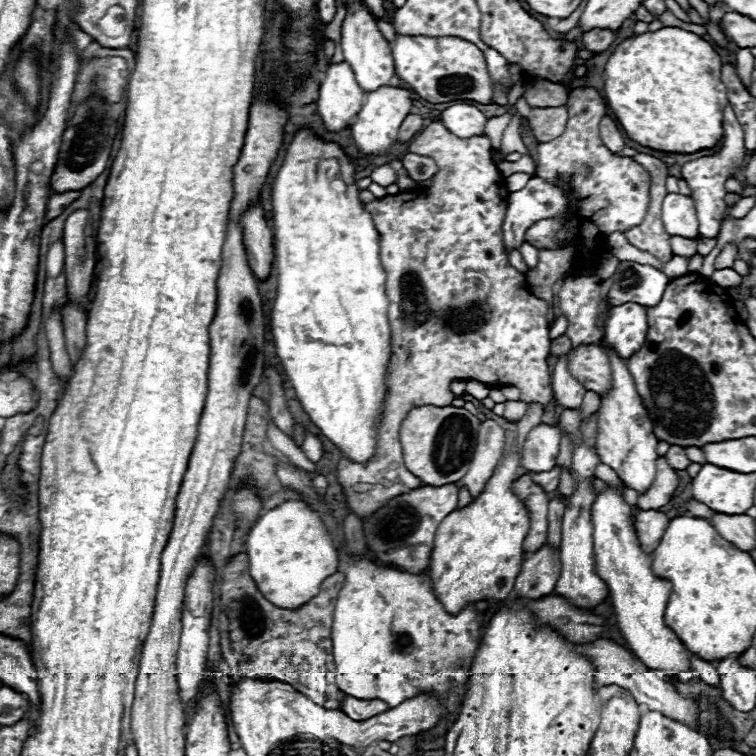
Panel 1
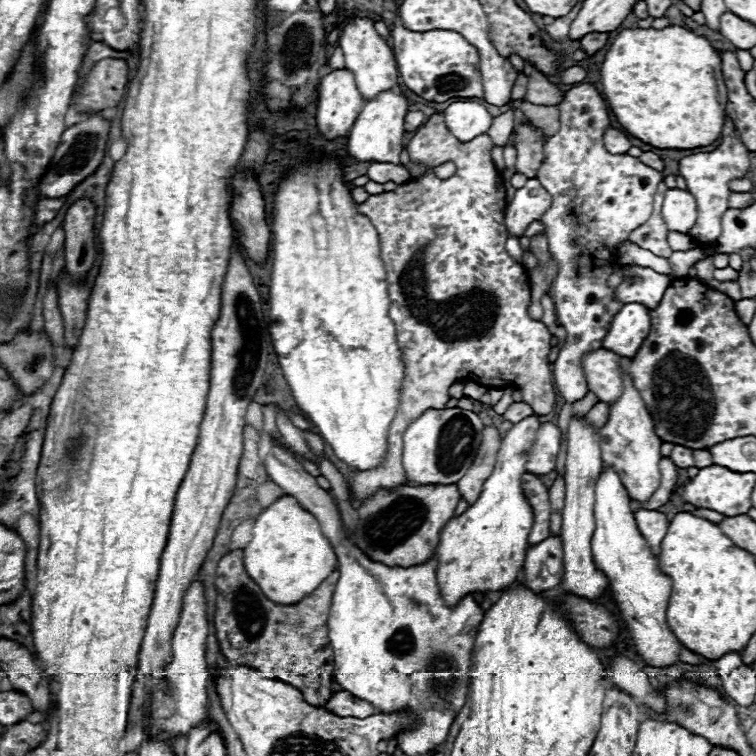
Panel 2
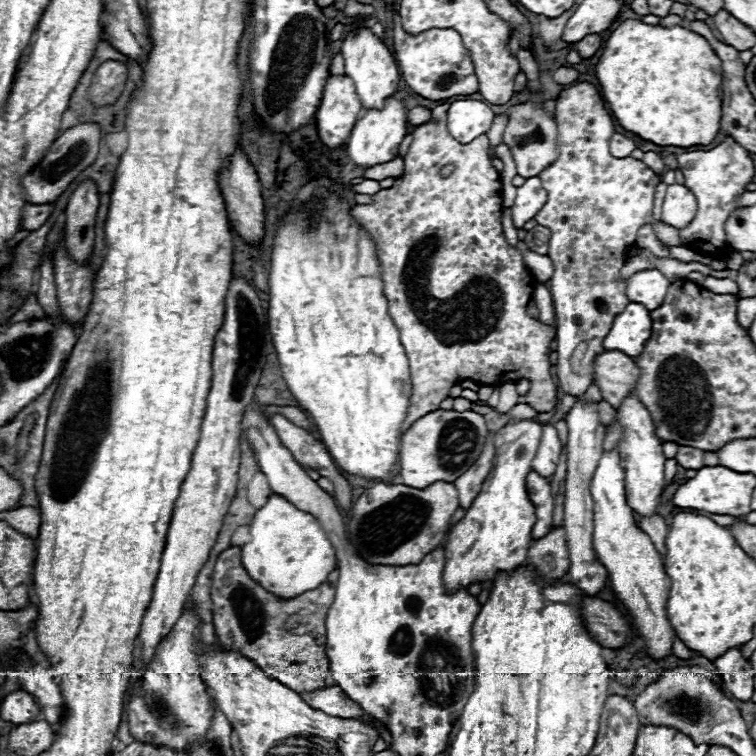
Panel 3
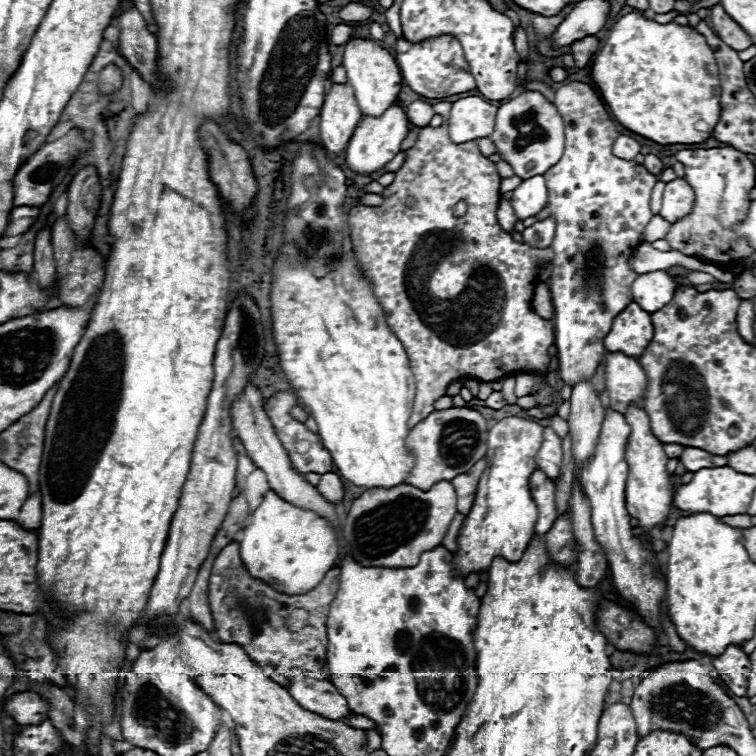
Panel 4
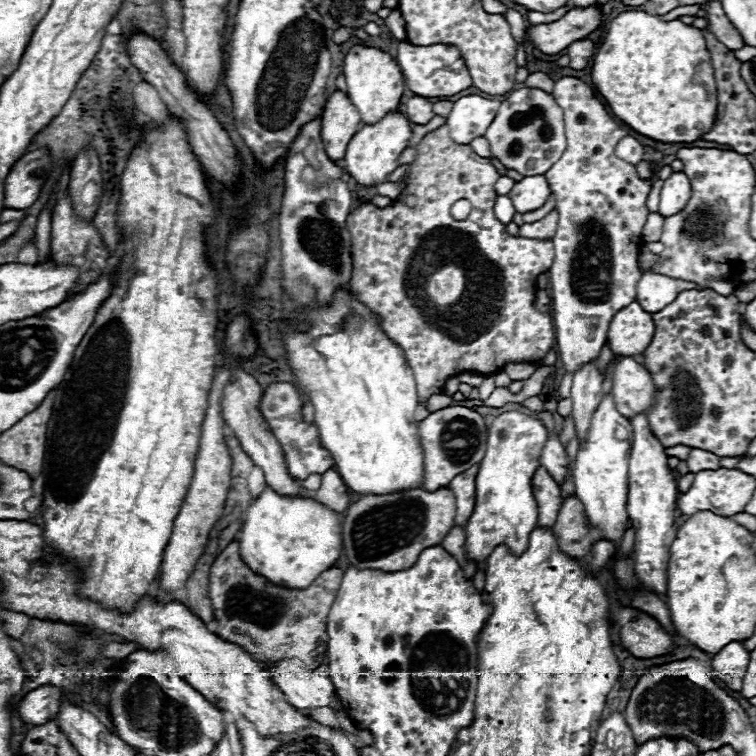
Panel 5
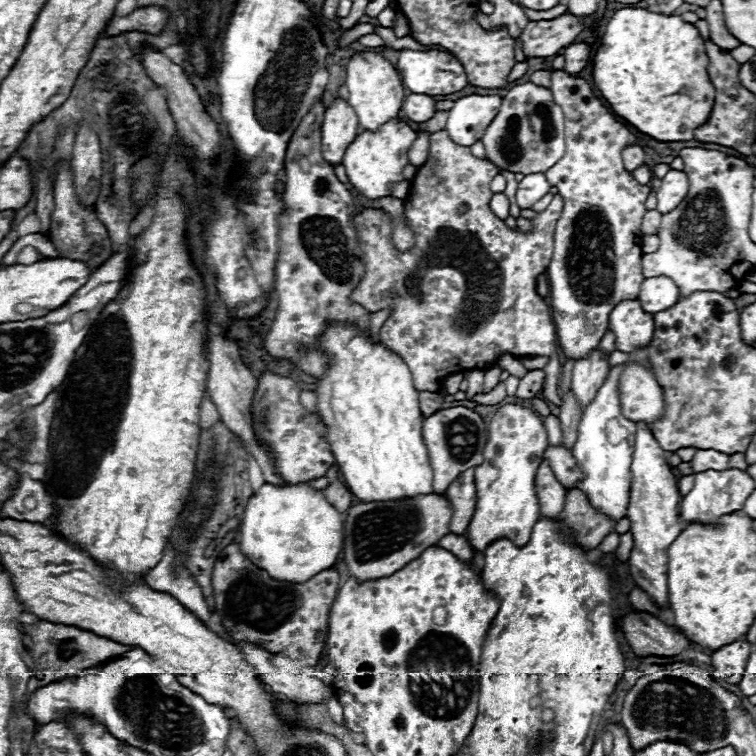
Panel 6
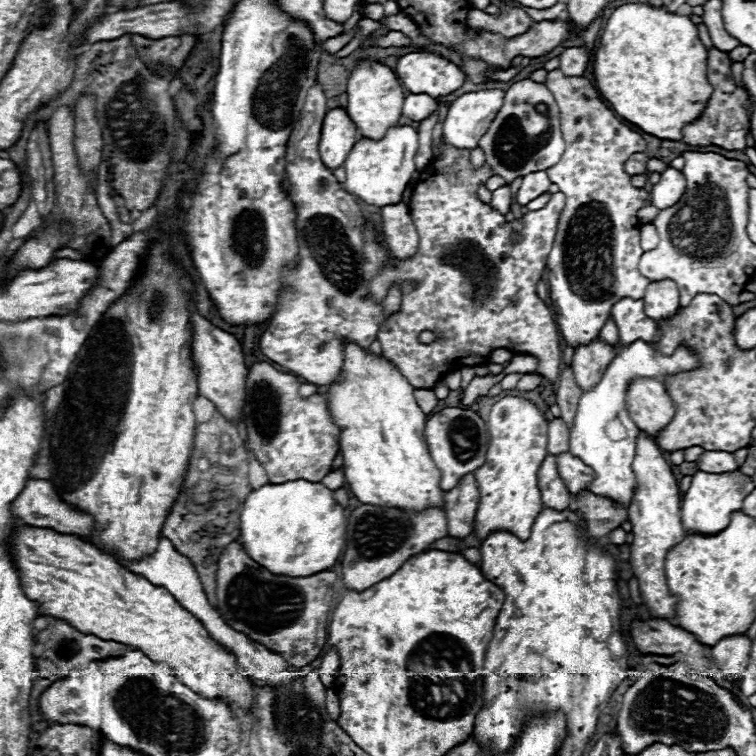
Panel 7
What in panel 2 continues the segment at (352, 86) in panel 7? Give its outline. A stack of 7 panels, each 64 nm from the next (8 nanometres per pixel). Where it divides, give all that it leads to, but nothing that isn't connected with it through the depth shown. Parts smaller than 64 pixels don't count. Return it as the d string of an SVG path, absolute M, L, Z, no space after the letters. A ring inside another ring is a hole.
M354 18L342 30L342 36L338 42L340 42L340 48L346 58L346 70L350 70L354 74L356 88L364 100L376 98L380 92L392 90L396 86L398 68L396 68L394 54L392 54L390 46L382 40L382 36L374 30L374 22L370 18Z

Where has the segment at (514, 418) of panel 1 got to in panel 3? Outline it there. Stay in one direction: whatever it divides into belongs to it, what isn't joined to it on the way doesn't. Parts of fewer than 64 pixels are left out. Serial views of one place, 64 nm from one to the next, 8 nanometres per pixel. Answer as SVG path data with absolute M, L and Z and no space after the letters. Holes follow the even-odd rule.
M516 404L510 412L512 412L512 416L514 416L516 420L524 420L524 418L534 418L534 416L538 416L538 412L536 412L532 406L528 406L528 404Z

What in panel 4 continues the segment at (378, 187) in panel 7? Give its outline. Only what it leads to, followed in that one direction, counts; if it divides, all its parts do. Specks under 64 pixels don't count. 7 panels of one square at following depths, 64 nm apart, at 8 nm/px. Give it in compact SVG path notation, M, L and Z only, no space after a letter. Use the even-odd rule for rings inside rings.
M394 104L390 106L382 116L378 118L370 118L370 116L364 116L358 124L358 128L354 130L348 146L346 146L346 166L360 174L360 176L370 176L374 172L380 172L380 168L384 168L398 152L400 152L400 144L402 140L408 136L410 132L410 122L408 122L408 116L406 112Z

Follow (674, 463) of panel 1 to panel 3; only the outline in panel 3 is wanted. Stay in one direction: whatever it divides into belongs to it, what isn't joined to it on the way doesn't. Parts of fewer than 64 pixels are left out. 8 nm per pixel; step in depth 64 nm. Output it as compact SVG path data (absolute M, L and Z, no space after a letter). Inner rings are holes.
M680 446L678 454L674 458L686 470L700 470L704 466L704 450L694 450L690 446Z

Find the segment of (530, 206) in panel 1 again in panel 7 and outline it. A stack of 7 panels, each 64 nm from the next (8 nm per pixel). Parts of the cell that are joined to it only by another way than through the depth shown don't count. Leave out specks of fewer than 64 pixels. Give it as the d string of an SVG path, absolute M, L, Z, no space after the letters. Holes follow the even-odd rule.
M544 170L532 172L532 174L524 176L524 178L522 178L522 186L520 186L520 190L518 190L518 202L520 202L522 206L528 204L530 200L534 200L534 198L542 196L544 192L548 192L548 186L550 186L550 184L552 184L552 182L548 180L548 174L546 174Z

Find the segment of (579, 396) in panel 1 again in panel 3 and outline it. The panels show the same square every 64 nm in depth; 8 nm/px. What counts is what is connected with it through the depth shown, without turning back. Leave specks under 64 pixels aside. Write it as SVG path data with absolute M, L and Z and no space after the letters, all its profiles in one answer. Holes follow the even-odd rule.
M578 82L564 88L556 98L556 120L560 126L560 156L552 166L540 172L548 202L534 220L552 230L548 256L554 262L554 274L548 280L548 288L556 314L556 378L562 392L578 396L584 394L592 382L594 358L604 352L602 340L610 332L614 318L630 304L626 296L626 280L620 280L620 270L630 246L634 246L636 232L652 222L652 202L660 176L640 160L614 158L610 154L610 138L616 132L614 120L606 110L604 98L592 84Z

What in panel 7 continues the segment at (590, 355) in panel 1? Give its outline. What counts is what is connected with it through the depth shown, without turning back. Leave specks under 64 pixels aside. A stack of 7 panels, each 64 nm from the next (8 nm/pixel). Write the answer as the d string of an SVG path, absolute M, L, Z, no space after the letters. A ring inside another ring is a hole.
M638 378L628 390L628 410L634 424L650 436L662 432L674 418L674 402L664 384L654 378Z

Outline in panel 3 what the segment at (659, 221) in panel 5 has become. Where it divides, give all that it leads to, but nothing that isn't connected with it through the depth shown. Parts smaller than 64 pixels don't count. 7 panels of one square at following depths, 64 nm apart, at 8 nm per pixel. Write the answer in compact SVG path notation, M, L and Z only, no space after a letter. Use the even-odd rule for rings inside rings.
M656 222L656 224L654 224L654 234L656 234L656 238L660 238L662 242L668 242L668 244L672 244L672 246L678 244L678 232L676 232L674 226L666 226L664 222Z

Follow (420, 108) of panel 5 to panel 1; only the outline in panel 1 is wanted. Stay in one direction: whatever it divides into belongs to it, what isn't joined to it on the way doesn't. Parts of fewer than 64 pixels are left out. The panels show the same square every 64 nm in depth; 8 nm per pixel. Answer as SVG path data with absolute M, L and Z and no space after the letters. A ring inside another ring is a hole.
M408 114L406 120L402 122L400 126L400 132L398 132L398 140L404 142L404 140L410 140L418 130L422 128L422 116L418 114Z

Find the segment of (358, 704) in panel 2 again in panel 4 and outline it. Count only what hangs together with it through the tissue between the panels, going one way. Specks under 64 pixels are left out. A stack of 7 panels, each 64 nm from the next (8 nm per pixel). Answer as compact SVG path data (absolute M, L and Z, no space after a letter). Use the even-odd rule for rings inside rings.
M292 670L292 678L286 690L304 710L322 714L330 720L350 716L346 698L328 680L316 680L316 678L310 678L306 672Z

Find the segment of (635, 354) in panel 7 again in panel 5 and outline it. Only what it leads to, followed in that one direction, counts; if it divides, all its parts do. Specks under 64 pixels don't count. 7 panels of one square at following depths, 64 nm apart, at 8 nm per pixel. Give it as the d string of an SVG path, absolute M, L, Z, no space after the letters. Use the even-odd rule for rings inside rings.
M608 392L602 396L598 408L592 412L586 442L580 446L580 450L576 454L576 464L574 464L576 494L584 502L590 522L594 526L600 526L604 540L614 540L616 546L618 546L618 542L626 530L626 522L628 522L626 496L628 496L628 460L630 460L630 446L632 446L630 436L628 436L628 440L616 438L618 426L624 428L628 434L632 434L630 422L616 410L612 392Z

